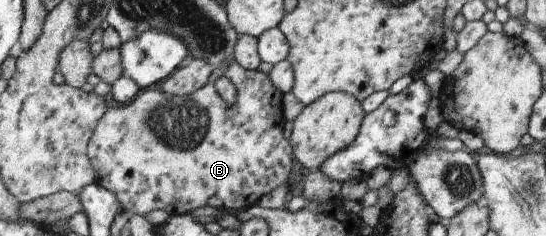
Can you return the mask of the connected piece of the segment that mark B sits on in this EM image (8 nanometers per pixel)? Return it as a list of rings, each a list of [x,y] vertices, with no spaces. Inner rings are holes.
[[[230,56],[224,68],[221,67],[221,65],[220,67],[216,66],[213,68],[210,77],[208,77],[208,81],[206,81],[200,89],[192,93],[177,96],[166,95],[166,93],[162,93],[160,89],[146,89],[146,91],[138,93],[138,95],[128,103],[120,105],[111,102],[108,104],[106,111],[104,111],[104,115],[98,120],[98,125],[94,128],[92,137],[90,137],[87,145],[86,155],[94,171],[95,182],[114,195],[122,210],[141,216],[146,215],[148,211],[154,211],[154,209],[162,209],[162,211],[165,211],[169,216],[182,216],[183,214],[190,213],[190,211],[194,211],[194,209],[198,209],[198,207],[205,206],[232,213],[246,209],[256,204],[262,195],[268,193],[274,189],[274,187],[282,184],[286,185],[288,177],[290,177],[292,153],[289,142],[282,138],[284,119],[281,101],[282,93],[278,87],[272,85],[272,81],[268,79],[268,73],[261,73],[257,70],[245,70]],[[218,77],[227,77],[230,83],[234,85],[236,92],[235,103],[231,106],[227,106],[224,101],[222,101],[220,95],[218,95],[214,88],[214,81],[216,81]]]

